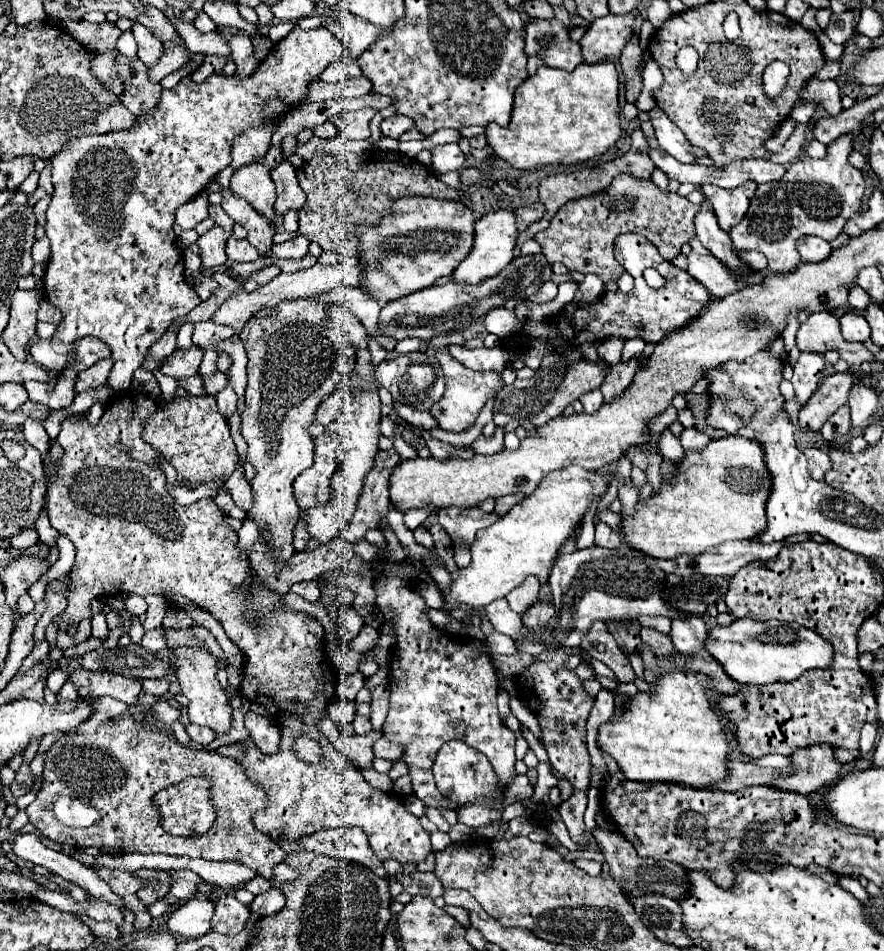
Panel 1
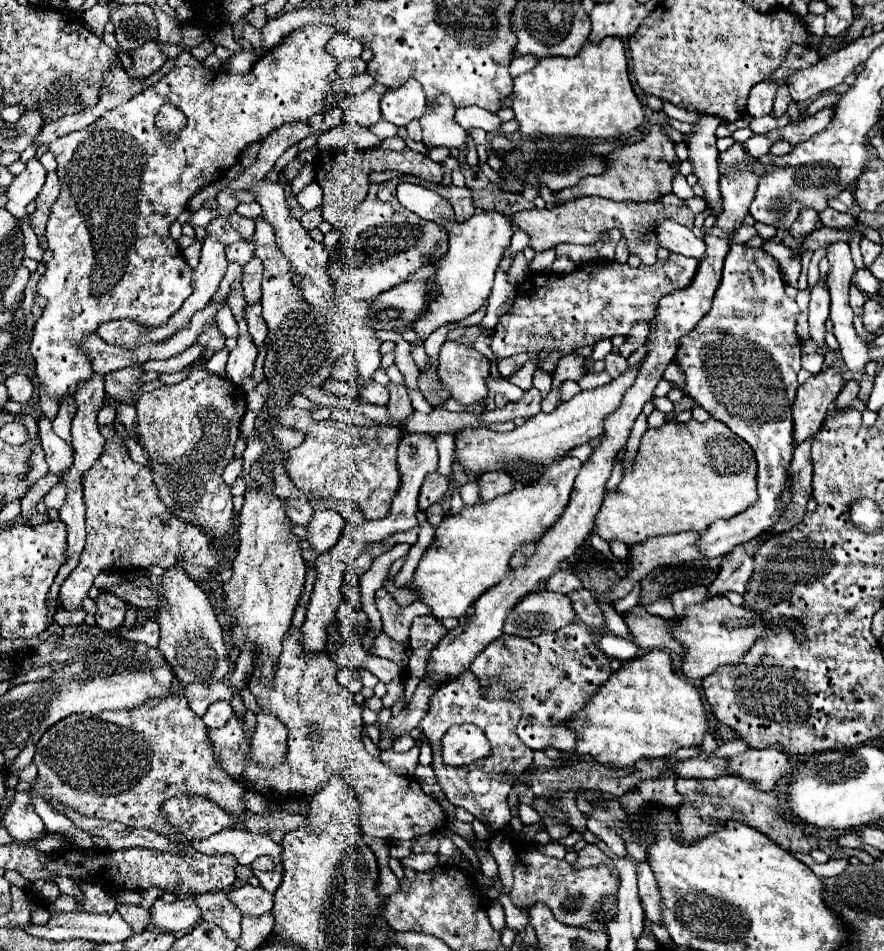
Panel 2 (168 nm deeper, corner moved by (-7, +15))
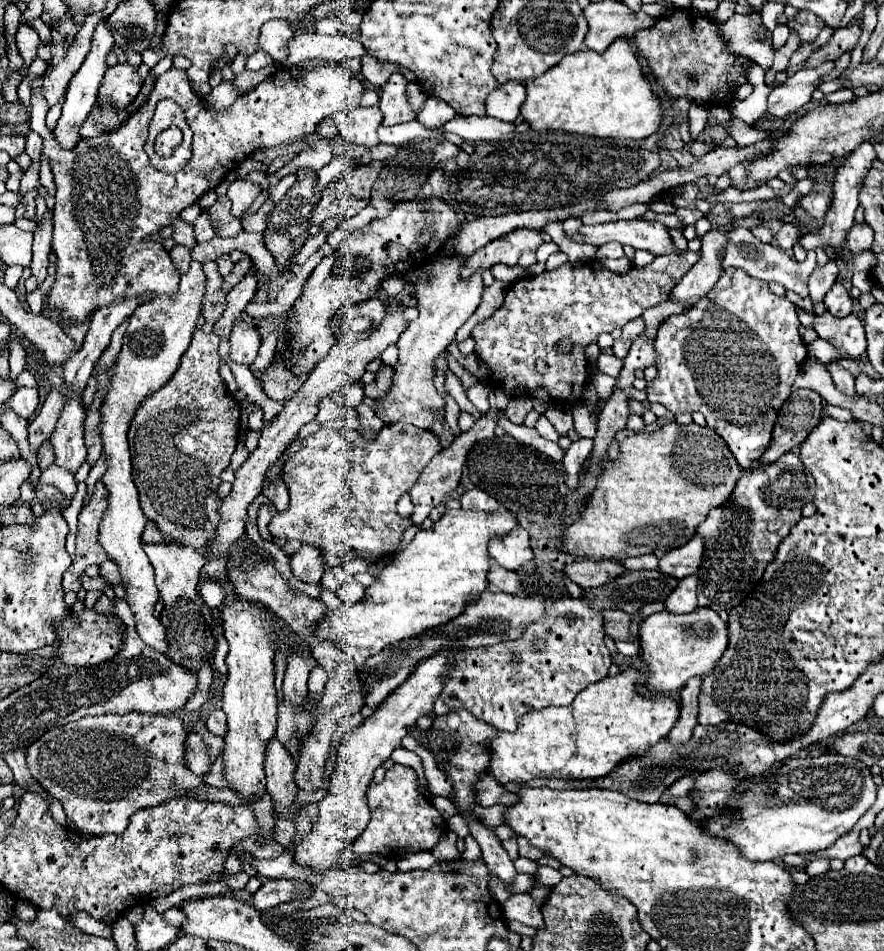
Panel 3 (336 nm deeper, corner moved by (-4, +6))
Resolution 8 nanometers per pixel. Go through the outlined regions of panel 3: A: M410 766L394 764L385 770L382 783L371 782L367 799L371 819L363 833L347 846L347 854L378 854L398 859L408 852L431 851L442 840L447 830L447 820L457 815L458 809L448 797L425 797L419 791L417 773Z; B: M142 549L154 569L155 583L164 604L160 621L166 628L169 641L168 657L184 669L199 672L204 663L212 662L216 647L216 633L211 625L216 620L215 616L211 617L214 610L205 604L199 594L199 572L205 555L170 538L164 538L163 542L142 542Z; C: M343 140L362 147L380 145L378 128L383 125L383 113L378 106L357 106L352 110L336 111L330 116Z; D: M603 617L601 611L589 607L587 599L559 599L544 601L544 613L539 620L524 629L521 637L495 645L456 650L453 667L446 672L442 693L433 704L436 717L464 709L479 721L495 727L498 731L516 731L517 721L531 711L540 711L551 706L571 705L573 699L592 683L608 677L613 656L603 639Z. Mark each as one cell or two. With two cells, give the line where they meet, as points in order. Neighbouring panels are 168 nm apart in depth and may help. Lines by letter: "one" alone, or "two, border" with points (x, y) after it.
A: two, border (430, 797), (431, 803), (446, 821)
B: one
C: one
D: one

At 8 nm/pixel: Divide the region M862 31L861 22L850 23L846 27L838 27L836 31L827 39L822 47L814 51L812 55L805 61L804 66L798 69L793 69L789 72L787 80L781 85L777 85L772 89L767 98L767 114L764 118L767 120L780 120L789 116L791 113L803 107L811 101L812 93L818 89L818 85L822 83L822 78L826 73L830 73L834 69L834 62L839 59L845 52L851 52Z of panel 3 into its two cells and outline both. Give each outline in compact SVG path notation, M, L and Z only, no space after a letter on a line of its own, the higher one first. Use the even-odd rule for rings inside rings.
M861 22L850 23L846 27L838 27L836 31L827 39L822 47L814 51L805 61L804 66L819 66L828 61L835 62L845 52L851 52L862 31Z
M834 62L819 66L802 66L789 72L787 80L772 89L767 98L767 120L780 120L811 101L812 93L822 83L826 73L834 69Z

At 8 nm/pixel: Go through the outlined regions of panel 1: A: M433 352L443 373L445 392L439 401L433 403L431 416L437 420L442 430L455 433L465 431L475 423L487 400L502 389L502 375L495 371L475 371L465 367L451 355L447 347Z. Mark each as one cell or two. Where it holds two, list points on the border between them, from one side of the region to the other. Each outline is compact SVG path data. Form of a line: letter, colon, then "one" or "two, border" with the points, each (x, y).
A: one

